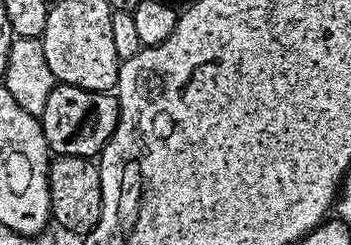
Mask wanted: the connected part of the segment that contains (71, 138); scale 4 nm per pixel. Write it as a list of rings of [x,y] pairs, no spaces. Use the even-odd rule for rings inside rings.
[[[56,84],[41,116],[47,148],[60,157],[98,158],[113,135],[119,118],[119,99],[114,92],[85,91],[81,87]]]

